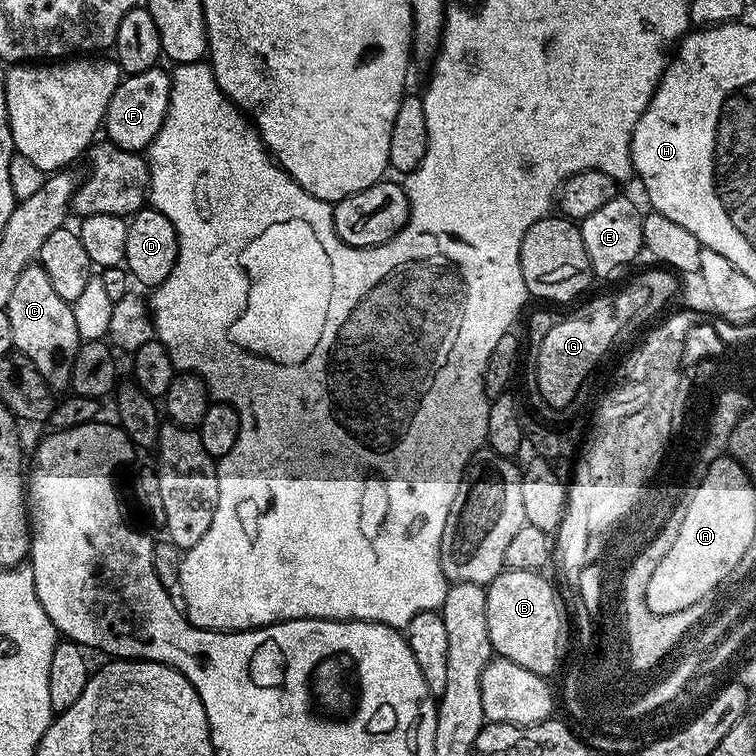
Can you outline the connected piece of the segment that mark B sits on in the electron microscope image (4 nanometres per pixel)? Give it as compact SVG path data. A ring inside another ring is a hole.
M509 568L498 573L486 588L486 626L490 630L490 642L496 656L510 662L518 662L525 670L545 678L560 664L560 600L556 588L540 572Z

